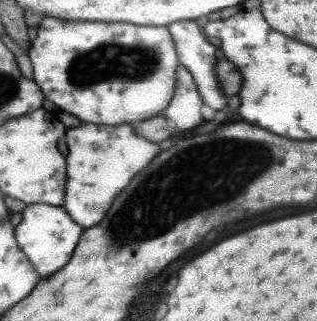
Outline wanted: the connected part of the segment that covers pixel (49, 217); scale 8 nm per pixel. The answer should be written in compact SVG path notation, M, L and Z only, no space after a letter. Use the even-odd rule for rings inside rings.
M27 204L21 217L17 226L18 244L23 253L30 258L39 277L48 279L49 275L66 268L74 255L75 248L78 247L79 240L82 239L84 227L79 225L62 206Z

